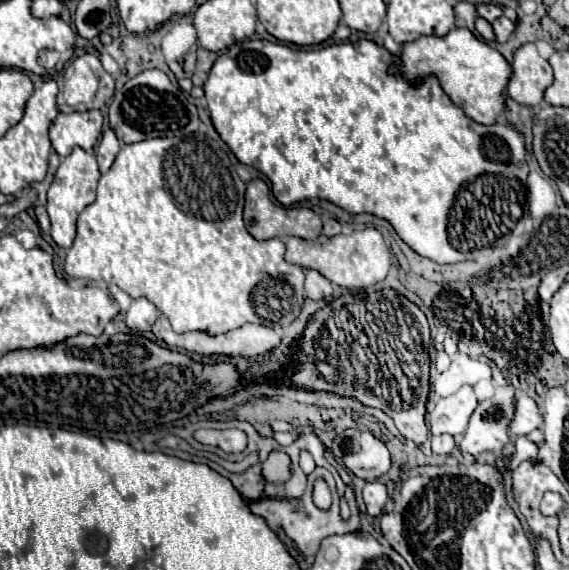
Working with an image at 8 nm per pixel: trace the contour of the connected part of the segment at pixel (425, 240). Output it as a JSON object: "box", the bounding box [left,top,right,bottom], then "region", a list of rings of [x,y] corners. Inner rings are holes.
{"box":[205,40,529,264],"region":[[[245,40],[237,42],[227,54],[219,56],[219,60],[213,64],[209,78],[205,82],[205,98],[209,104],[211,120],[223,142],[231,148],[231,152],[237,156],[239,162],[257,168],[271,180],[273,196],[283,206],[293,206],[301,200],[309,198],[321,198],[327,202],[333,202],[335,206],[347,210],[349,214],[373,214],[377,218],[385,218],[395,232],[421,256],[437,262],[437,264],[457,264],[463,260],[477,260],[481,256],[489,256],[493,248],[505,246],[507,234],[511,234],[517,226],[517,222],[523,216],[523,206],[527,204],[527,176],[529,176],[529,164],[527,164],[527,148],[525,148],[525,136],[509,122],[495,122],[495,124],[479,124],[463,114],[459,106],[451,102],[451,98],[441,90],[439,82],[435,78],[423,80],[417,88],[413,88],[409,82],[405,82],[397,70],[397,56],[385,52],[381,46],[369,40],[359,42],[345,42],[345,44],[333,44],[325,46],[321,50],[299,50],[285,44],[275,44],[269,40]],[[511,200],[517,200],[517,208],[521,214],[513,212]]]}

